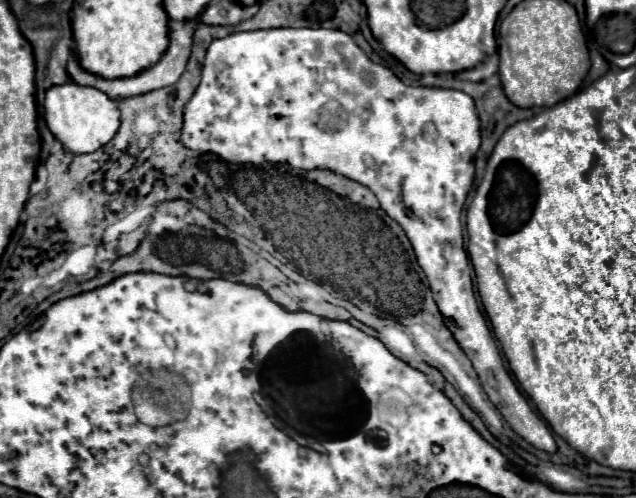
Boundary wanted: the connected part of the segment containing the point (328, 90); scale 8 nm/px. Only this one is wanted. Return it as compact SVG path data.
M272 28L272 30L252 30L252 32L238 32L238 34L230 34L222 40L214 40L208 48L204 66L202 66L202 80L200 86L196 88L194 96L190 98L190 102L184 106L184 126L182 126L182 144L196 150L196 152L212 152L218 156L218 160L228 160L232 164L262 164L262 162L288 162L290 166L296 168L328 168L334 172L340 172L342 176L348 176L350 180L356 180L364 186L368 186L382 210L394 218L406 232L420 268L424 270L430 290L434 294L434 300L438 304L438 310L442 312L444 318L454 320L458 328L452 330L454 338L458 340L460 348L466 352L466 356L470 358L474 370L478 372L478 378L482 382L484 392L488 394L490 402L500 410L500 414L504 416L504 420L512 426L512 430L516 434L520 434L526 442L530 442L532 446L546 450L546 452L556 452L556 442L552 438L550 428L546 426L544 420L540 420L536 416L536 412L530 408L530 404L526 402L526 398L518 392L516 384L512 382L512 378L508 376L502 356L496 348L496 342L492 340L492 334L486 326L486 320L482 316L482 312L478 310L476 304L476 296L472 290L472 276L470 276L470 262L468 262L468 254L464 246L464 234L462 234L461 214L464 200L468 196L468 190L472 188L472 180L474 180L474 154L480 146L480 122L476 116L476 108L474 108L474 100L464 94L460 90L452 90L452 88L414 88L414 86L406 86L404 82L400 82L392 70L374 64L352 40L352 36L340 32L340 30L326 30L326 28Z

